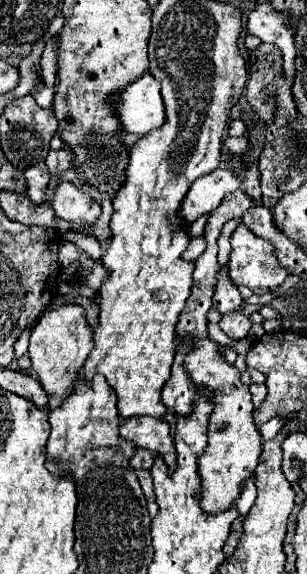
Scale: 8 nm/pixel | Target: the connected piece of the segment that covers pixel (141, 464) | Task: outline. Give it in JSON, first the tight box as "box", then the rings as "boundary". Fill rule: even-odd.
{"box":[130,448,154,470],"boundary":[[[138,448],[130,460],[132,468],[146,468],[146,470],[152,468],[152,462],[154,462],[154,454],[150,450],[142,450],[142,448]]]}

